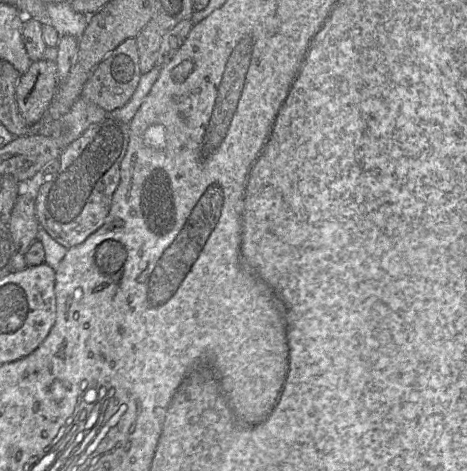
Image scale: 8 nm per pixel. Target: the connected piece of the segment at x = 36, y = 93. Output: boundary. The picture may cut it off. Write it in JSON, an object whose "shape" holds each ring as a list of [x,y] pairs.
{"shape":[[[41,59],[33,62],[27,72],[21,74],[16,85],[16,102],[25,123],[29,126],[42,122],[59,86],[57,65],[54,61]]]}

